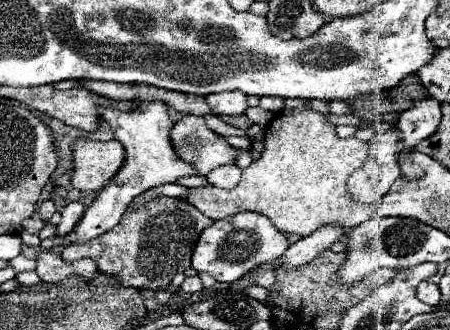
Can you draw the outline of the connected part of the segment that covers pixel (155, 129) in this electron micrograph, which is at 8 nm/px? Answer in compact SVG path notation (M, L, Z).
M131 100L131 104L133 104L131 110L101 106L101 118L111 126L111 130L115 134L115 140L121 142L121 146L125 150L125 162L123 162L121 170L109 180L109 184L93 198L91 206L87 208L83 218L77 222L77 226L69 234L55 236L55 246L81 244L81 242L89 242L89 240L101 236L103 232L107 232L107 230L111 230L113 226L119 224L125 208L129 206L129 202L137 194L141 194L141 192L145 192L153 186L175 182L181 176L197 174L193 170L193 166L179 160L177 154L171 148L169 130L173 126L173 122L171 122L171 116L167 112L165 102Z

